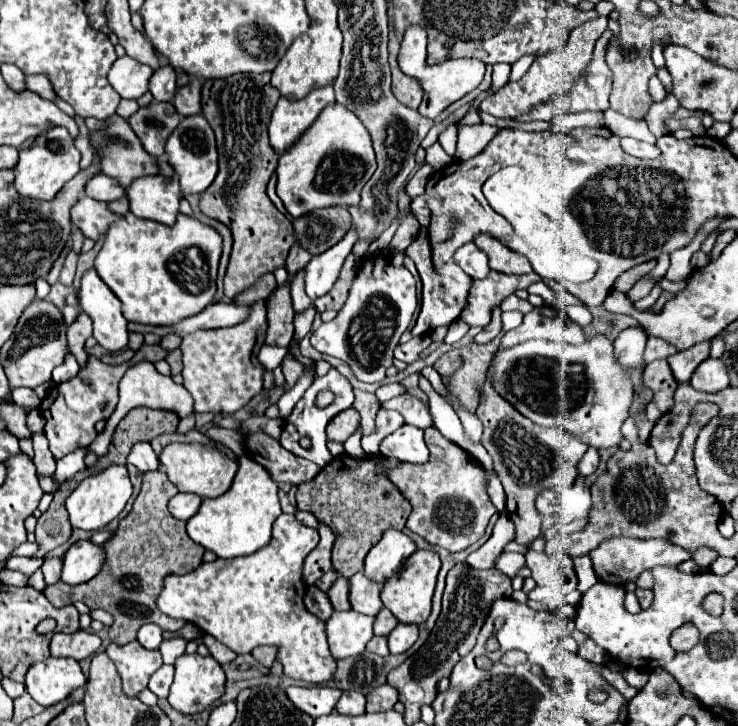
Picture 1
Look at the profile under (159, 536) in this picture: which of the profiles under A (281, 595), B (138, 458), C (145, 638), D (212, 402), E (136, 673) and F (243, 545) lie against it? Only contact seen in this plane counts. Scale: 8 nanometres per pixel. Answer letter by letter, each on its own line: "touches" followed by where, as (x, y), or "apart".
A: touches (162, 588)
B: touches (151, 470)
C: touches (148, 622)
D: apart
E: touches (123, 644)
F: touches (191, 538)

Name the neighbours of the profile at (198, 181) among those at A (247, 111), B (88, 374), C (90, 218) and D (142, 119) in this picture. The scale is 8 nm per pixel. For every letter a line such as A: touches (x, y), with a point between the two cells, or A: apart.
A: touches (216, 149)
B: apart
C: apart
D: touches (169, 135)

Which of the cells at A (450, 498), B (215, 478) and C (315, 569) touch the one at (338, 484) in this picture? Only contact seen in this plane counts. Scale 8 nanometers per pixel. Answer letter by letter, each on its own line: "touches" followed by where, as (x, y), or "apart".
A: touches (405, 498)
B: apart
C: touches (333, 543)

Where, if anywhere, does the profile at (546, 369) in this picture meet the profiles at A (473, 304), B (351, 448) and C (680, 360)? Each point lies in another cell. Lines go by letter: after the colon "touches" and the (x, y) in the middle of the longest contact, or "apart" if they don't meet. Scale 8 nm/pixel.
A: apart
B: apart
C: apart

